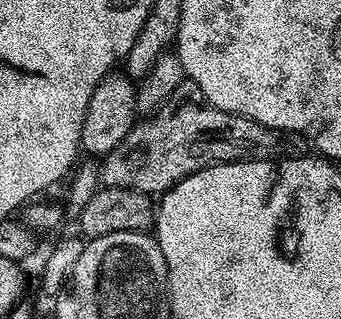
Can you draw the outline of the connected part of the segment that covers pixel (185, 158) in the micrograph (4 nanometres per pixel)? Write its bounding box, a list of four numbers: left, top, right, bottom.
[99,81,309,197]

